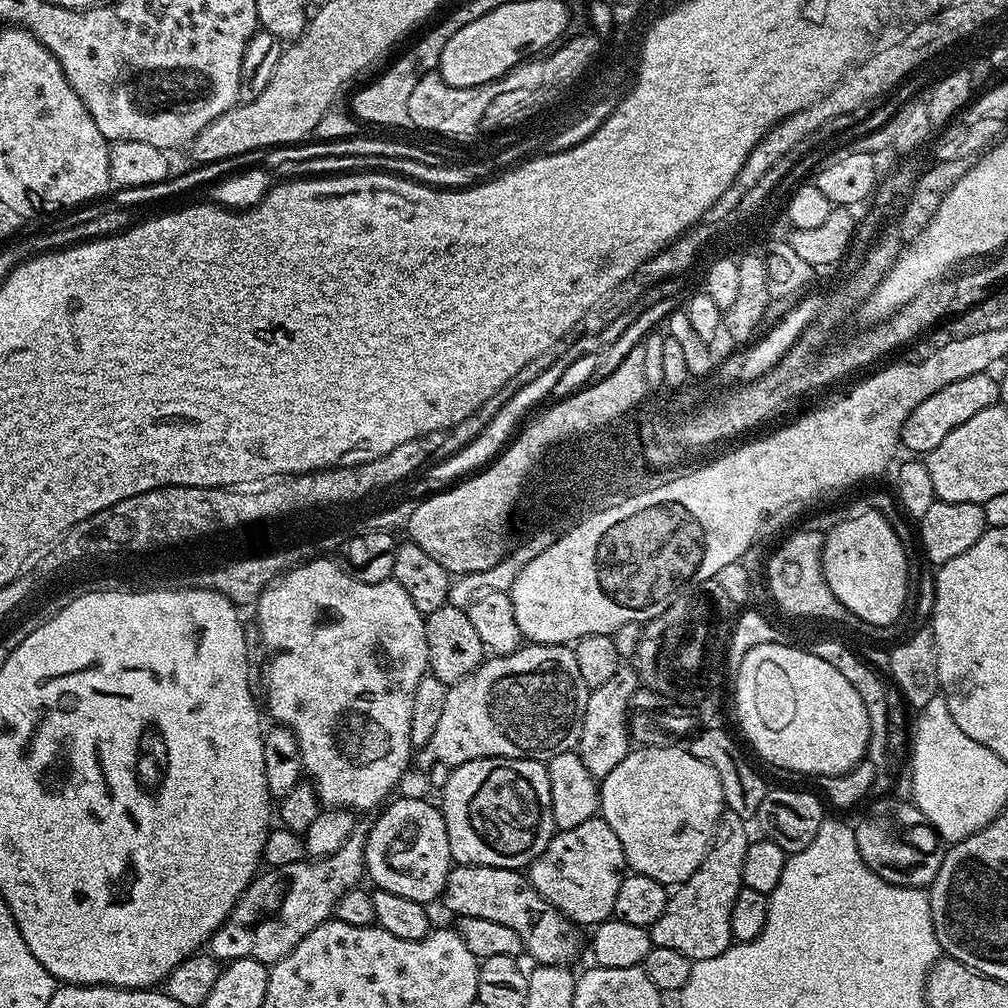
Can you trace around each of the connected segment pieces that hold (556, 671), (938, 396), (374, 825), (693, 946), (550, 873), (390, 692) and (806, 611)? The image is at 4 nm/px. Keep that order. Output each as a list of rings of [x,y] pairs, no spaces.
[[[528,642],[517,648],[515,652],[511,652],[505,656],[493,655],[491,658],[485,659],[484,663],[480,667],[475,668],[464,680],[459,680],[456,684],[449,687],[438,726],[434,730],[434,735],[430,738],[428,745],[422,749],[422,756],[424,756],[423,763],[430,765],[434,762],[446,762],[446,766],[454,769],[460,764],[477,760],[483,756],[505,756],[506,758],[514,758],[515,760],[530,759],[547,762],[554,754],[573,751],[579,745],[580,735],[582,734],[582,719],[585,718],[586,702],[589,700],[589,694],[590,689],[585,679],[582,678],[582,670],[578,670],[576,653],[569,645],[534,644]]]
[[[988,372],[970,374],[970,378],[962,378],[962,382],[950,382],[950,386],[942,386],[942,390],[930,394],[930,398],[914,406],[910,418],[906,418],[900,431],[900,443],[905,449],[908,447],[912,454],[930,453],[941,444],[946,434],[950,434],[950,430],[958,430],[962,422],[974,418],[978,410],[986,410],[999,399],[999,379]]]
[[[404,796],[401,800],[395,800],[379,813],[381,816],[376,821],[371,821],[364,847],[366,876],[369,881],[373,880],[376,888],[390,890],[390,894],[398,894],[398,898],[410,898],[428,906],[431,905],[431,900],[439,901],[443,897],[448,871],[454,867],[450,838],[446,838],[444,814],[437,805],[435,808],[430,801],[419,800],[416,796]]]
[[[727,810],[721,814],[716,835],[712,837],[698,870],[694,870],[694,874],[669,895],[662,918],[652,924],[650,931],[655,947],[678,950],[678,954],[686,954],[688,960],[695,962],[718,958],[718,954],[733,944],[730,910],[744,883],[742,862],[750,843],[748,828],[744,824],[747,824],[745,817]]]
[[[593,818],[574,826],[574,830],[557,831],[550,846],[526,869],[528,881],[577,926],[595,926],[609,919],[614,910],[614,897],[626,875],[622,842],[602,818]]]
[[[332,558],[310,559],[297,567],[289,568],[261,594],[254,605],[256,624],[260,627],[260,640],[270,651],[276,652],[269,658],[268,665],[264,668],[265,701],[263,700],[263,703],[266,705],[267,715],[269,712],[276,719],[273,721],[277,725],[289,728],[298,738],[302,766],[307,779],[316,790],[316,797],[319,798],[321,805],[325,809],[347,808],[357,813],[358,811],[368,812],[371,808],[379,809],[393,795],[391,792],[395,790],[396,783],[403,778],[404,771],[407,770],[408,763],[414,755],[410,742],[410,713],[414,710],[414,690],[418,690],[418,682],[422,682],[422,678],[429,671],[426,630],[424,629],[425,615],[418,610],[417,606],[414,606],[410,595],[406,594],[406,590],[393,578],[380,582],[359,581],[337,561],[336,565],[330,559]]]
[[[811,533],[801,536],[788,534],[768,560],[768,588],[777,606],[801,621],[805,621],[808,615],[840,616],[842,602],[838,602],[834,590],[830,590],[826,582],[819,553],[820,536]]]

